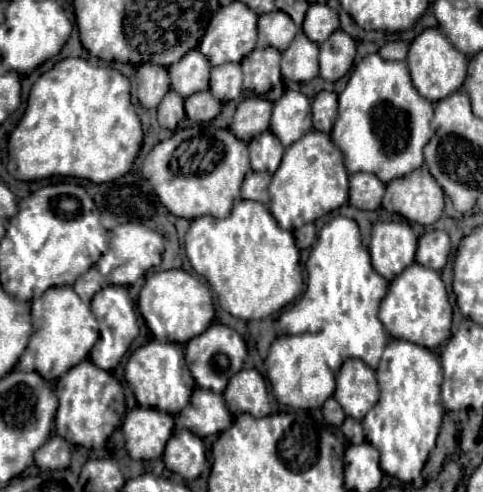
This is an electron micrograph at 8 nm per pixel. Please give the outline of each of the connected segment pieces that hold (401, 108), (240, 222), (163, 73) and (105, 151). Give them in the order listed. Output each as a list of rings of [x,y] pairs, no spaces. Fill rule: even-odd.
[[[373,53],[355,67],[345,91],[339,93],[339,117],[331,139],[343,151],[349,173],[373,173],[389,183],[423,165],[423,147],[433,135],[431,117],[433,103],[415,91],[405,61],[391,63]]]
[[[237,201],[231,209],[231,215],[225,219],[199,217],[191,221],[191,227],[185,235],[185,253],[191,267],[209,281],[213,291],[219,297],[221,309],[243,321],[259,321],[273,313],[279,313],[285,305],[295,301],[303,291],[303,271],[299,265],[299,249],[291,231],[283,231],[267,205],[257,201]]]
[[[143,63],[137,67],[137,97],[147,109],[157,107],[169,91],[169,75],[165,67]]]
[[[67,57],[33,83],[25,115],[9,135],[7,171],[19,181],[67,175],[109,183],[131,169],[141,141],[143,131],[129,99],[129,79],[117,69]]]

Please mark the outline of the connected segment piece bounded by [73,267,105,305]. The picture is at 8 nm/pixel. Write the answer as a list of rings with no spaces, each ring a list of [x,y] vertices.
[[[91,267],[85,275],[81,275],[77,281],[75,281],[75,285],[73,285],[73,289],[75,289],[75,293],[83,299],[83,303],[91,303],[91,299],[93,299],[93,295],[103,287],[103,275],[97,271],[97,267]]]

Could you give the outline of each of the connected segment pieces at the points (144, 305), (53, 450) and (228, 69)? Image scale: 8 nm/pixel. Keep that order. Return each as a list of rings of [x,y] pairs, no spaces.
[[[183,269],[159,271],[149,275],[139,293],[137,305],[155,339],[165,343],[187,343],[195,335],[201,335],[209,327],[215,315],[209,287],[201,283],[199,277]]]
[[[59,435],[49,437],[47,443],[39,447],[39,451],[35,451],[35,465],[41,469],[63,471],[69,467],[69,463],[71,463],[71,445]]]
[[[223,63],[211,69],[209,91],[217,101],[233,101],[241,97],[241,65],[239,63]]]

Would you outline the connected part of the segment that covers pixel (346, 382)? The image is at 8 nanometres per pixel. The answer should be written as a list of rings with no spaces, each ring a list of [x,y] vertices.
[[[347,359],[337,373],[333,397],[339,401],[345,415],[361,421],[379,399],[375,371],[361,359]]]

